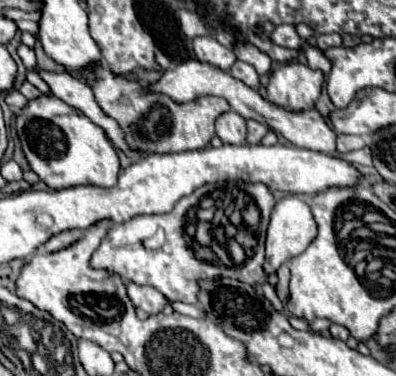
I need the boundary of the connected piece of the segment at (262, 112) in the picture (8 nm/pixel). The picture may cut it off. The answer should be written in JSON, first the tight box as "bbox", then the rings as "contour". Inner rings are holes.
{"bbox":[149,60,335,154],"contour":[[[187,60],[183,64],[179,64],[175,70],[167,70],[161,80],[157,84],[149,86],[155,92],[163,92],[167,96],[171,96],[175,102],[189,102],[193,98],[199,96],[219,96],[225,98],[231,106],[231,110],[235,110],[237,114],[241,114],[247,120],[257,120],[263,122],[265,126],[273,128],[275,132],[281,132],[291,144],[299,146],[299,148],[307,148],[307,150],[317,150],[317,152],[325,152],[325,154],[333,154],[335,152],[335,130],[331,128],[331,124],[327,122],[325,116],[321,116],[317,110],[283,110],[281,106],[275,106],[273,102],[269,102],[267,98],[263,98],[259,94],[259,90],[247,86],[245,82],[239,82],[237,78],[233,78],[229,72],[223,70],[215,70],[215,66],[199,62],[199,60]]]}

